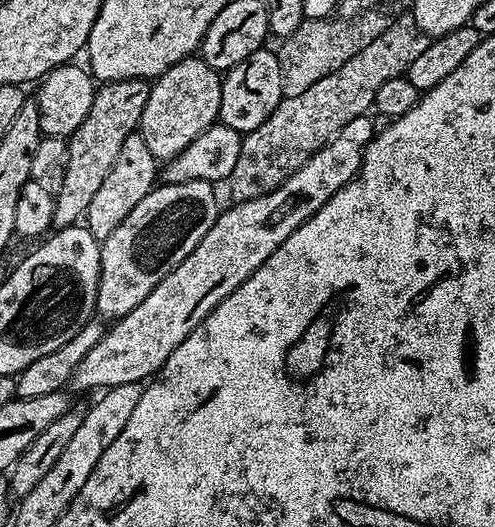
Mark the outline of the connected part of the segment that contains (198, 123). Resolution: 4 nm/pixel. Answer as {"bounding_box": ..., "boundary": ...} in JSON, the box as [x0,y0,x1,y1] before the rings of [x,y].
{"bounding_box":[138,54,221,162],"boundary":[[[193,54],[174,62],[170,70],[151,81],[146,106],[142,106],[138,135],[157,162],[173,160],[186,150],[186,146],[190,146],[190,142],[194,142],[194,138],[198,138],[198,134],[219,121],[221,79],[221,73],[215,72],[199,55]]]}

